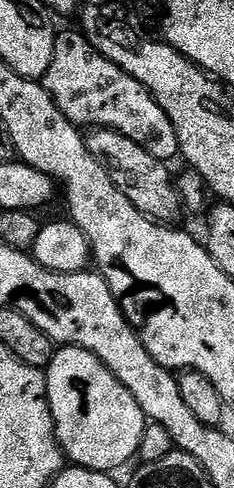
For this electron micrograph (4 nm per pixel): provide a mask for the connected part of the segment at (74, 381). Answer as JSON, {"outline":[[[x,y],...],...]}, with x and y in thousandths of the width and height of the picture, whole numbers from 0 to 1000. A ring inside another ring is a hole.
{"outline":[[[256,709],[226,723],[222,744],[197,752],[205,777],[205,826],[239,879],[239,902],[274,924],[278,941],[312,955],[346,955],[372,963],[436,963],[496,967],[509,955],[543,951],[560,939],[577,941],[598,926],[607,885],[624,859],[607,836],[590,836],[590,820],[496,777],[487,762],[436,746],[436,738],[406,734],[329,709]]]}

